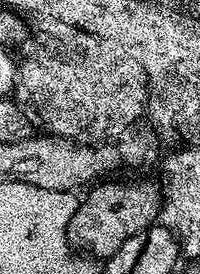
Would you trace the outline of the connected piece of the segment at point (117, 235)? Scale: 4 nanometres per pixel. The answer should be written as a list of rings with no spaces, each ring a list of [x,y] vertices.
[[[130,180],[127,184],[102,183],[106,182],[95,183],[85,193],[87,196],[81,197],[76,214],[72,214],[66,231],[66,241],[70,244],[71,249],[91,258],[109,258],[112,254],[116,254],[116,250],[120,250],[120,246],[124,246],[124,242],[128,242],[128,238],[132,238],[136,233],[150,227],[161,213],[162,192],[159,187],[154,188],[152,183],[146,180]]]

